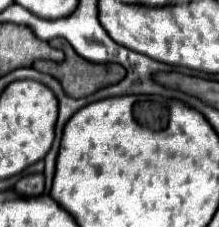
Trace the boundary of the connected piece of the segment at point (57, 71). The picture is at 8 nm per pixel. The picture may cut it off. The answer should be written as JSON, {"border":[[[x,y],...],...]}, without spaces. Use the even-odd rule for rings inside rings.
{"border":[[[65,38],[51,40],[51,46],[61,48],[65,52],[65,60],[59,64],[51,60],[39,60],[33,66],[59,78],[71,98],[83,98],[93,94],[93,62],[81,58]]]}

